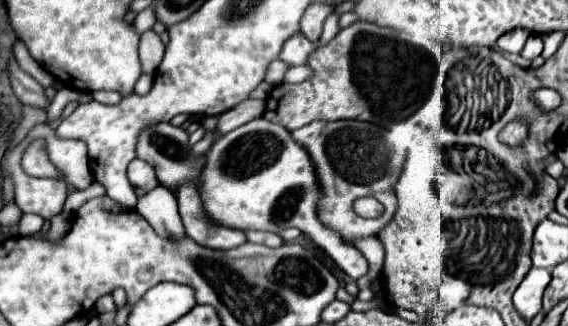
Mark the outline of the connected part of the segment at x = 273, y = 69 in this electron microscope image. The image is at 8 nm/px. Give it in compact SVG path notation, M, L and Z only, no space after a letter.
M274 60L270 66L268 66L268 72L266 72L266 82L268 84L280 84L284 80L284 74L288 72L290 64L282 62L282 60Z

